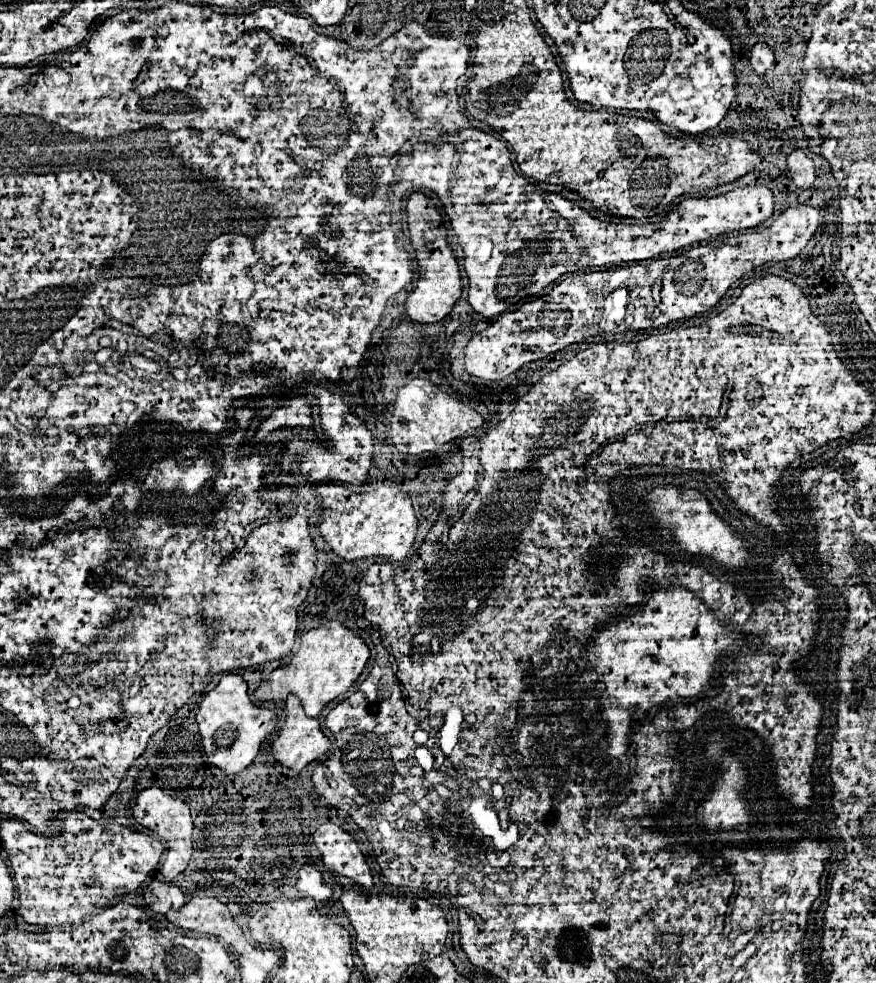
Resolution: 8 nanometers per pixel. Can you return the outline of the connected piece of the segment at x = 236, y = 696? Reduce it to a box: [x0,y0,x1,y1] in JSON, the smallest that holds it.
[197,674,277,774]

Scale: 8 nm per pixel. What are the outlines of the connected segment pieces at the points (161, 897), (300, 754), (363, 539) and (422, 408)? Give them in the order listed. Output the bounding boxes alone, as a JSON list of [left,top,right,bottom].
[[145,880,185,914],[273,694,331,772],[317,484,417,562],[391,378,483,454]]

